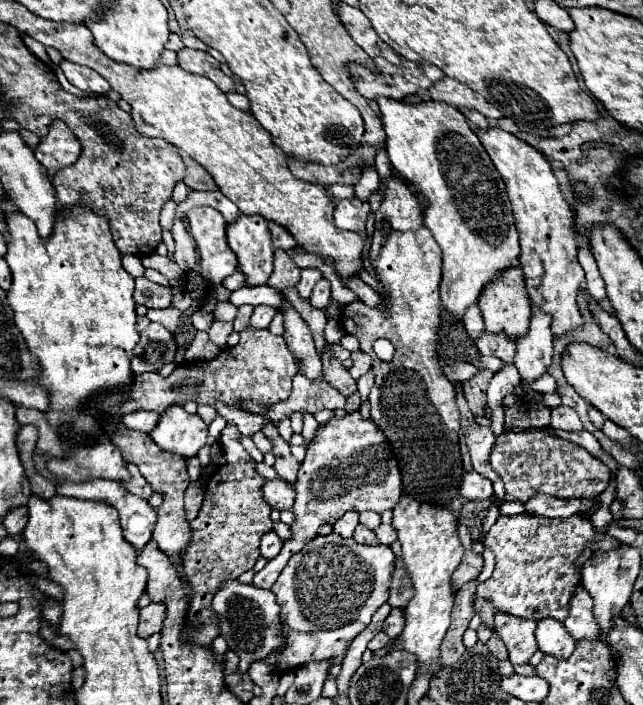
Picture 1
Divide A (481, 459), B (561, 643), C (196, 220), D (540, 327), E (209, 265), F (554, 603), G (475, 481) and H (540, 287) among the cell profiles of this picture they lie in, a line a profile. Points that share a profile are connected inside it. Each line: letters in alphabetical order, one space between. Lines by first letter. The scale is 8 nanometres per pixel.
A
B
C E
D
F
G
H

